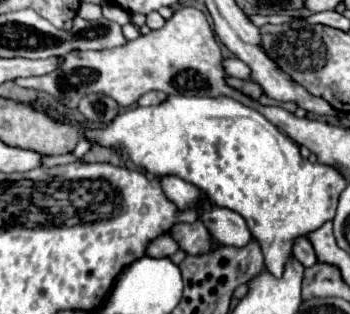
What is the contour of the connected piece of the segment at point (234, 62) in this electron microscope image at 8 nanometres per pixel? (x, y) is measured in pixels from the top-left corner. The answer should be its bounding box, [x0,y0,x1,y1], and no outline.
[223,58,251,80]

